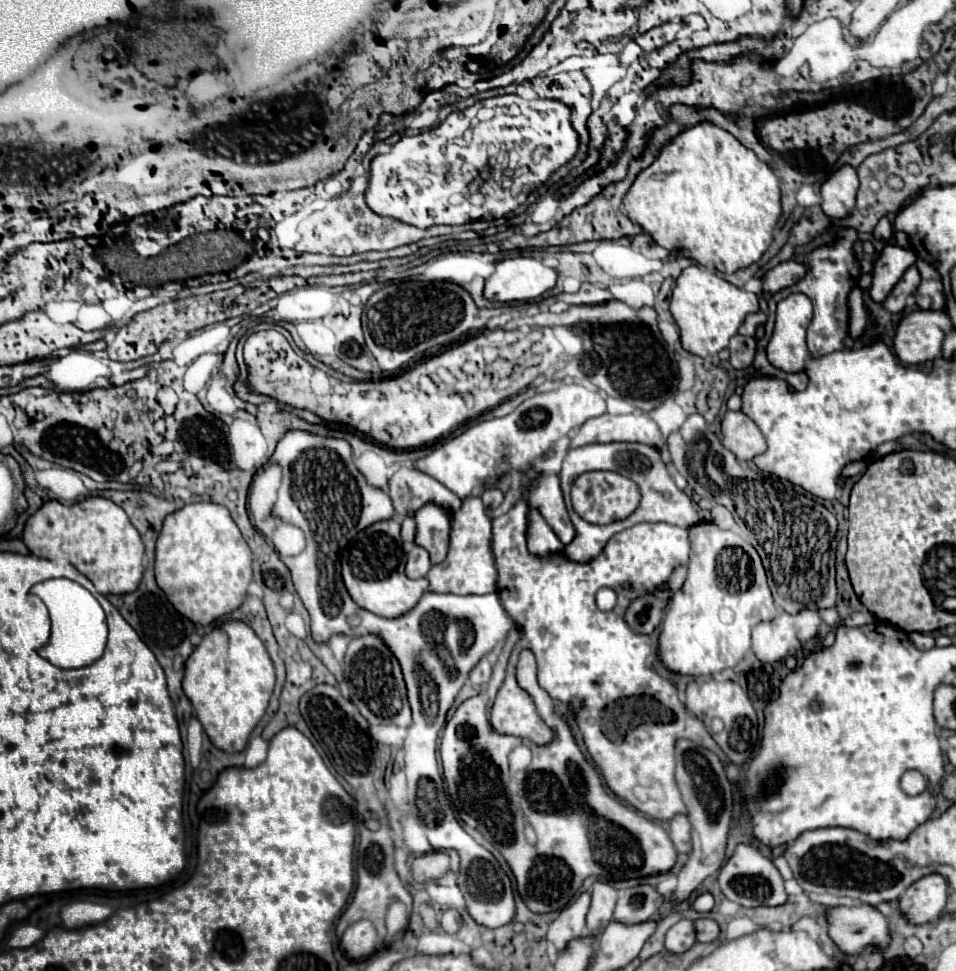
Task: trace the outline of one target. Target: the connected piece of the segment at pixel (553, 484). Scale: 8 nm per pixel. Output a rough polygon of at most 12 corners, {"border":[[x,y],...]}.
{"border":[[539,477],[529,495],[559,541],[569,545],[575,527],[563,503],[559,477]]}

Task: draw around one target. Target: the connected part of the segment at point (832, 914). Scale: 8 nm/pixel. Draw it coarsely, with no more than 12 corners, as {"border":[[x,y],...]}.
{"border":[[873,905],[825,907],[829,937],[845,955],[891,943]]}

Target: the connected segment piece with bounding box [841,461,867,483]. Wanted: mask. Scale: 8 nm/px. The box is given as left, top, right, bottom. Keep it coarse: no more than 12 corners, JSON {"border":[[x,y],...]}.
{"border":[[853,461],[841,471],[841,483],[847,477],[867,469],[865,461]]}

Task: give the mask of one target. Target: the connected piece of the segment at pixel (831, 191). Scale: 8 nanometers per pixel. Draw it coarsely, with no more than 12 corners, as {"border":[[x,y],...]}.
{"border":[[853,167],[823,185],[823,213],[845,219],[855,209],[859,179]]}

